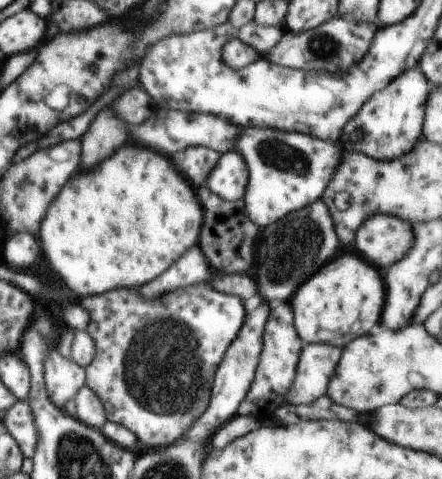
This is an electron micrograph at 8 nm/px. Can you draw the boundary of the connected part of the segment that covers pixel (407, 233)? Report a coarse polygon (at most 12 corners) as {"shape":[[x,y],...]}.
{"shape":[[374,216],[356,250],[390,268],[414,246],[410,222]]}

